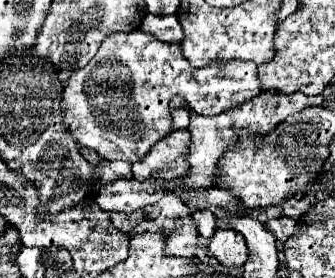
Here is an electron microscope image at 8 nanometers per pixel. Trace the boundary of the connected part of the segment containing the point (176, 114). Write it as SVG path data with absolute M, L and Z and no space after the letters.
M173 108L171 110L171 116L173 116L173 124L175 124L175 130L183 130L189 126L189 110L187 108Z

